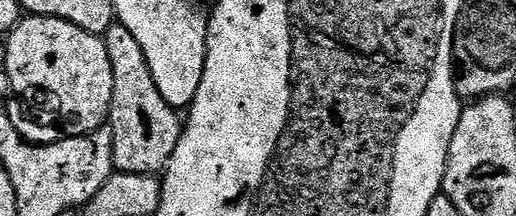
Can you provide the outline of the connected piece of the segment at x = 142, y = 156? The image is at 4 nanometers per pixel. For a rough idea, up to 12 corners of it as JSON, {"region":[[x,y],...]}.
{"region":[[120,24],[112,60],[114,168],[161,175],[184,129]]}

